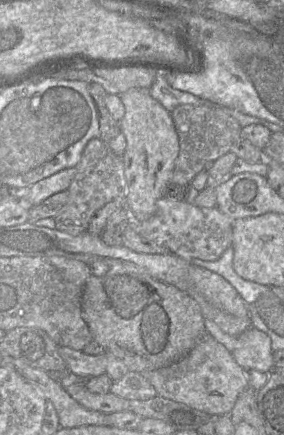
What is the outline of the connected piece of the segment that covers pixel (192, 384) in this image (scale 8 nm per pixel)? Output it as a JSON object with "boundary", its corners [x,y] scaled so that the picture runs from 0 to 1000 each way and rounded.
{"boundary":[[[722,763],[687,798],[644,825],[588,844],[493,857],[546,892],[563,913],[655,929],[750,954],[806,954],[877,876],[817,811],[743,768]]]}

